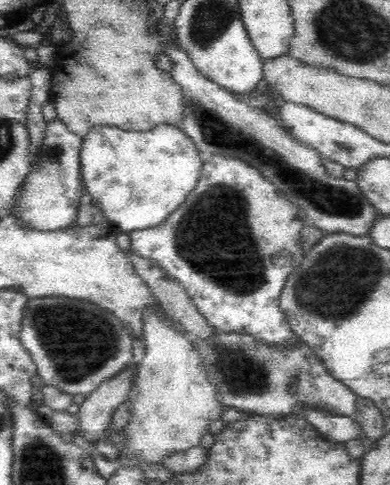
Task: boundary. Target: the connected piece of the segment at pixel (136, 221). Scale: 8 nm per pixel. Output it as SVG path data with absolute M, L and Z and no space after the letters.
M169 123L155 126L151 130L125 130L118 126L94 126L90 134L83 139L81 160L81 179L93 197L94 205L102 209L108 222L122 232L151 228L166 221L178 205L194 191L203 166L201 153L196 149L192 139L185 135L181 126Z

